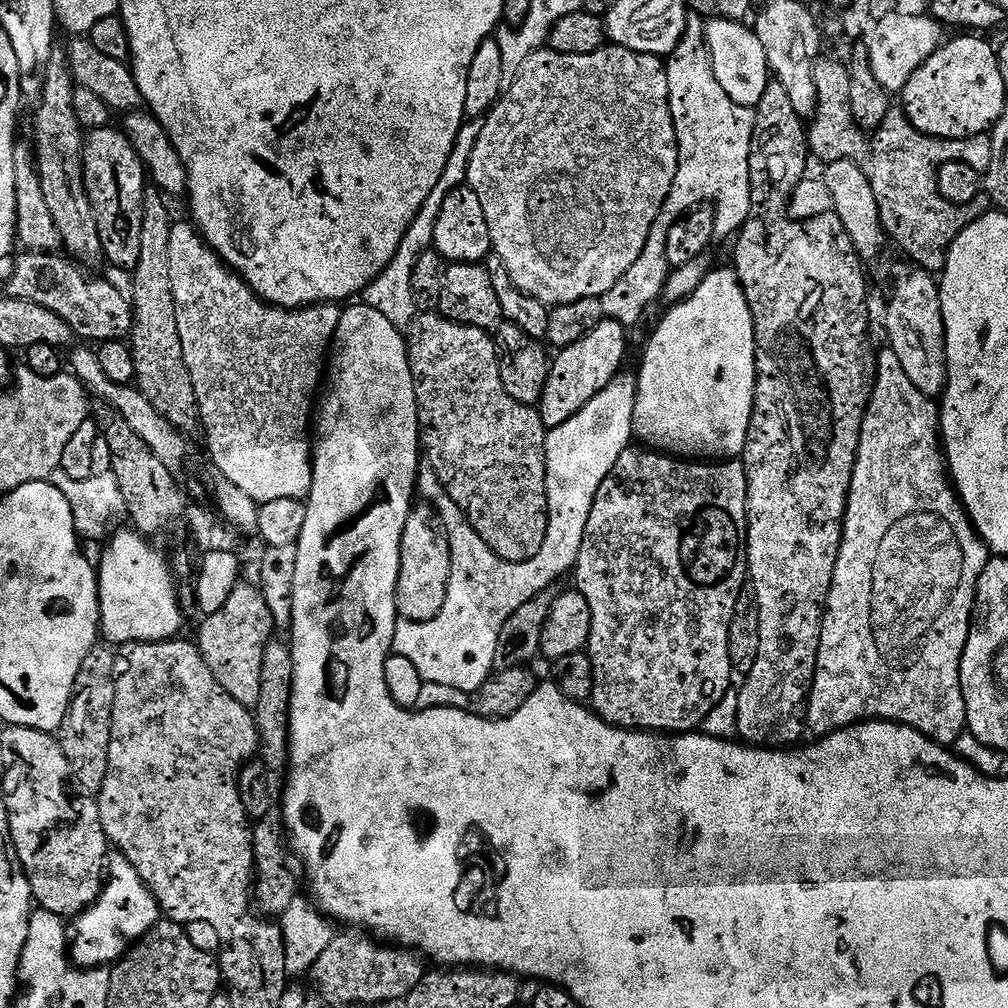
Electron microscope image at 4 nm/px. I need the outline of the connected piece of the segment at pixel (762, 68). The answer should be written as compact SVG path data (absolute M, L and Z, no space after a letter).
M712 18L707 21L706 27L714 78L718 78L722 90L726 90L726 94L730 94L730 98L734 98L738 106L755 109L762 102L762 96L770 81L770 65L762 42L747 23L738 20Z

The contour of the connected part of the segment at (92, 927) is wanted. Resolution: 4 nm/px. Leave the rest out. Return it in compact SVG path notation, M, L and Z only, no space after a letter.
M119 854L113 855L106 864L106 879L104 881L103 888L100 889L100 897L96 899L96 901L92 903L84 912L81 912L79 916L75 917L74 924L76 924L76 932L74 928L74 935L70 940L71 959L84 968L111 965L113 962L119 960L120 957L123 956L124 953L136 943L136 941L141 940L141 938L154 927L157 920L161 919L161 916L162 913L160 911L160 903L154 898L152 891L144 885L142 878L138 878L138 870L134 870L134 866L130 866L130 862L126 859L126 857Z

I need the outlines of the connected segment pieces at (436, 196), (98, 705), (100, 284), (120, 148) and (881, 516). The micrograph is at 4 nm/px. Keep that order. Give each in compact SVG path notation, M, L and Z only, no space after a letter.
M468 126L461 128L458 138L454 142L454 150L450 154L450 162L446 166L442 178L438 178L438 186L434 186L434 190L430 190L430 198L426 198L426 202L418 210L414 222L409 226L407 234L390 262L390 266L386 270L382 270L382 274L377 280L373 280L371 284L364 287L363 303L378 310L378 314L384 315L387 321L394 322L394 326L398 329L411 328L417 318L418 309L414 302L414 266L417 264L418 258L422 258L422 254L429 251L434 245L434 226L438 226L438 214L442 214L442 206L446 202L446 198L455 188L461 187L467 181L470 154L474 150L474 142L478 142L478 131L470 130L470 128Z
M97 642L90 650L90 654L86 654L82 670L78 670L78 678L74 682L68 713L58 733L62 754L66 754L66 762L74 773L75 783L77 780L85 788L81 789L88 794L99 794L106 782L110 766L110 734L118 675L116 652L115 647Z
M32 250L24 255L28 256L22 257L20 261L17 259L15 263L11 265L11 268L13 267L12 277L8 280L7 292L7 295L11 297L11 299L38 302L38 306L46 306L46 310L54 310L54 314L58 314L58 318L62 318L62 322L66 322L66 324L70 326L73 337L80 339L81 336L81 338L84 339L81 341L84 342L92 342L88 340L96 340L95 342L124 340L125 338L131 337L132 321L134 319L132 301L125 293L123 296L110 281L91 280L91 278L84 273L87 271L85 271L75 259L69 258L64 254Z
M109 126L87 133L84 141L84 185L94 206L98 234L102 238L103 259L109 260L116 268L136 268L142 247L146 173L144 163L119 127Z
M884 350L884 353L882 353L882 354L881 354L881 353L879 353L879 356L878 356L878 361L877 361L877 364L876 364L876 372L877 372L877 374L876 374L876 385L875 385L875 387L873 387L873 388L872 388L872 403L871 403L871 405L870 405L870 411L869 411L869 413L868 413L868 415L867 415L867 417L866 417L866 419L865 419L865 421L864 421L864 429L863 429L863 431L861 431L861 432L860 432L860 450L859 450L859 452L858 452L858 454L857 454L857 455L856 455L856 472L855 472L855 473L854 473L854 474L853 474L853 475L852 475L852 490L851 490L851 493L850 493L850 495L849 495L849 498L848 498L848 511L847 511L847 513L846 513L846 515L845 515L845 518L844 518L844 540L843 540L843 541L842 541L842 543L840 543L840 557L839 557L839 558L838 558L838 562L837 562L837 563L836 563L836 569L835 569L835 570L834 570L834 578L833 578L833 579L832 579L832 589L831 589L831 590L830 590L830 594L829 594L829 595L828 595L828 602L827 602L827 605L826 605L826 607L825 607L825 610L824 610L824 625L823 625L823 626L822 626L822 638L821 638L821 639L820 639L820 645L819 645L819 646L818 646L818 662L817 662L817 663L816 663L816 673L815 673L815 674L814 674L814 682L813 682L813 683L812 683L812 693L811 693L811 694L810 694L810 695L809 695L809 696L808 696L808 719L807 719L807 721L806 721L806 728L807 728L807 731L808 731L808 732L809 732L809 733L811 733L811 735L812 735L812 732L813 732L813 734L814 734L814 735L813 735L813 737L816 737L816 738L823 738L823 737L825 737L825 736L829 736L829 734L830 734L830 733L832 733L832 732L837 732L837 731L838 731L838 730L842 730L842 729L843 729L843 728L848 728L848 727L849 727L849 726L851 726L851 725L852 725L852 724L858 724L858 723L861 723L861 722L863 722L863 721L865 721L865 720L889 720L889 721L890 721L890 722L894 722L894 723L895 723L895 724L905 724L905 725L906 725L906 726L910 726L910 727L911 727L911 728L913 728L913 729L914 729L914 730L918 730L918 731L919 731L919 732L921 732L921 733L922 733L922 734L926 734L926 735L927 735L927 736L929 736L929 738L931 738L931 739L932 739L932 740L933 740L933 741L934 741L934 742L938 742L938 743L939 743L939 744L943 744L943 745L945 745L945 746L952 746L952 745L955 745L955 743L956 743L956 740L957 740L957 739L958 739L958 738L959 738L959 736L960 736L960 735L962 735L962 734L963 734L963 733L964 733L964 732L965 732L965 731L966 731L966 729L967 729L967 726L968 726L968 715L967 715L967 714L966 714L966 698L965 698L965 697L964 697L964 690L963 690L963 688L962 688L962 682L961 682L961 681L960 681L960 667L961 667L961 666L962 666L962 660L963 660L963 658L964 658L964 653L965 653L965 652L967 652L967 651L968 651L968 635L969 635L969 634L971 634L971 632L972 632L972 626L973 626L973 623L974 623L974 613L975 613L975 611L976 611L976 609L977 609L977 607L978 607L978 605L977 605L977 602L976 602L976 591L977 591L977 590L979 590L979 588L980 588L980 579L981 579L981 578L982 578L982 574L983 574L983 573L984 573L984 568L985 568L985 566L987 566L987 565L988 565L988 561L989 561L989 559L990 559L990 549L989 549L989 547L988 547L988 545L987 545L987 544L985 544L985 543L984 543L984 541L983 541L983 540L981 540L981 539L980 539L980 533L979 533L979 532L977 532L977 531L976 531L976 529L975 529L975 528L973 528L973 527L972 527L972 521L971 521L971 520L969 520L969 518L968 518L968 513L967 513L967 511L966 511L966 509L965 509L965 507L964 507L964 505L963 505L963 504L961 504L961 503L960 503L960 498L959 498L959 496L957 496L957 494L956 494L956 489L955 489L955 487L954 487L954 485L953 485L953 483L952 483L952 481L951 481L951 479L950 479L950 473L949 473L949 471L948 471L948 466L947 466L947 463L946 463L946 457L945 457L945 454L944 454L944 450L943 450L943 447L942 447L942 435L941 435L941 428L940 428L940 409L939 409L939 407L938 407L938 404L937 404L937 401L936 401L936 400L935 400L935 399L933 399L933 397L931 397L931 396L927 396L927 395L926 395L926 394L922 394L922 390L918 390L918 386L914 386L914 382L910 382L910 378L906 378L906 370L902 370L902 362L898 362L898 354L894 354L894 353L893 353L893 352L892 352L892 351L890 351L890 350Z

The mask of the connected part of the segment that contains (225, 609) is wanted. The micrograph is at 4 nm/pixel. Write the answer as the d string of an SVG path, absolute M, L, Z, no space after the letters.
M247 582L237 584L230 594L230 598L226 598L226 606L222 606L222 610L218 610L218 614L204 616L202 622L204 625L200 628L198 647L206 666L210 666L210 674L214 674L214 678L220 683L222 690L226 690L226 694L230 694L230 698L242 702L242 706L255 709L258 694L262 691L262 658L266 658L266 646L273 643L274 640L270 608L261 589L255 583L253 585L247 584Z

